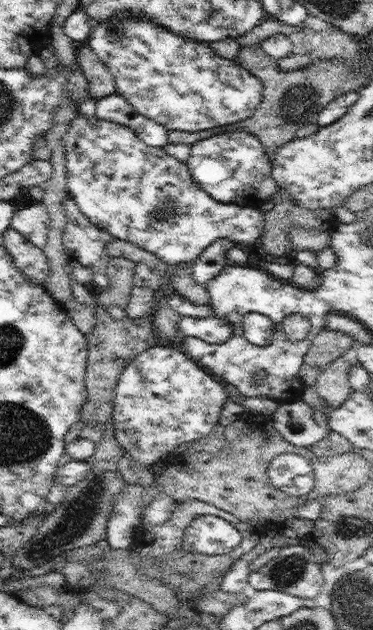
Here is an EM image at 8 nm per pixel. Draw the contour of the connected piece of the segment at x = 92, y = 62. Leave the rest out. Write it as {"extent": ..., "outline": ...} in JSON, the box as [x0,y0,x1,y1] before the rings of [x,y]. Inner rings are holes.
{"extent":[76,43,116,100],"outline":[[[87,43],[76,44],[76,62],[88,84],[88,93],[94,100],[116,93],[114,76]]]}

